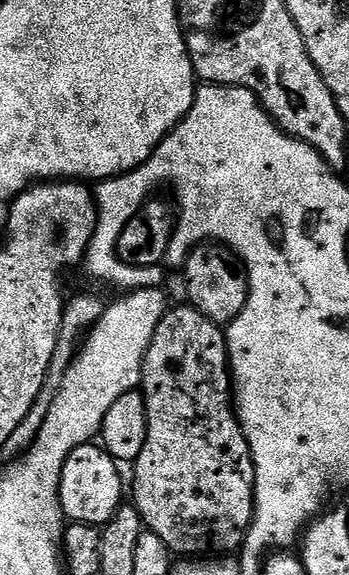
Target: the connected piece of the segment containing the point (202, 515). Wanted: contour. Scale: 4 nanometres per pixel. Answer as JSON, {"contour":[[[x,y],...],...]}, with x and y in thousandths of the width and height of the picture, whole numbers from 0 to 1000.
{"contour":[[[524,527],[516,537],[501,534],[481,536],[479,544],[461,555],[461,562],[450,562],[450,576],[438,583],[438,590],[427,597],[427,610],[415,617],[415,631],[410,633],[410,659],[404,664],[404,682],[415,694],[415,708],[421,710],[421,762],[415,763],[415,777],[404,777],[404,791],[395,798],[381,803],[381,816],[387,816],[387,831],[372,831],[370,837],[370,857],[381,866],[381,877],[387,885],[404,896],[418,925],[436,927],[438,930],[456,932],[473,944],[473,951],[484,951],[493,963],[521,965],[524,969],[587,969],[596,965],[662,965],[676,958],[693,957],[696,941],[708,934],[708,923],[719,917],[719,904],[731,894],[731,807],[719,797],[719,786],[713,784],[713,770],[702,763],[696,755],[696,744],[685,734],[685,720],[668,703],[668,671],[662,668],[662,630],[650,624],[650,583],[648,577],[625,565],[610,562],[599,555],[587,555],[587,548],[576,548],[576,541],[550,537],[544,529]]]}

